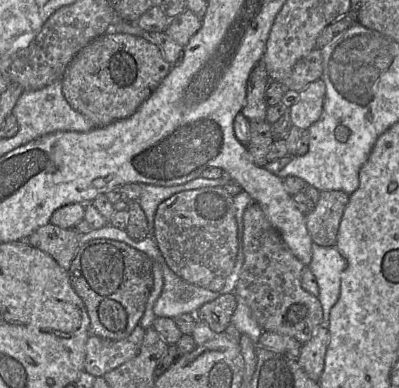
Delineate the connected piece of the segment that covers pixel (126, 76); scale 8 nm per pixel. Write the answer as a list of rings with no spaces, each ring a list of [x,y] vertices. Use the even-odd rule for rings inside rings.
[[[107,32],[73,58],[61,81],[69,105],[96,127],[131,117],[154,93],[172,69],[153,42],[135,35]]]

